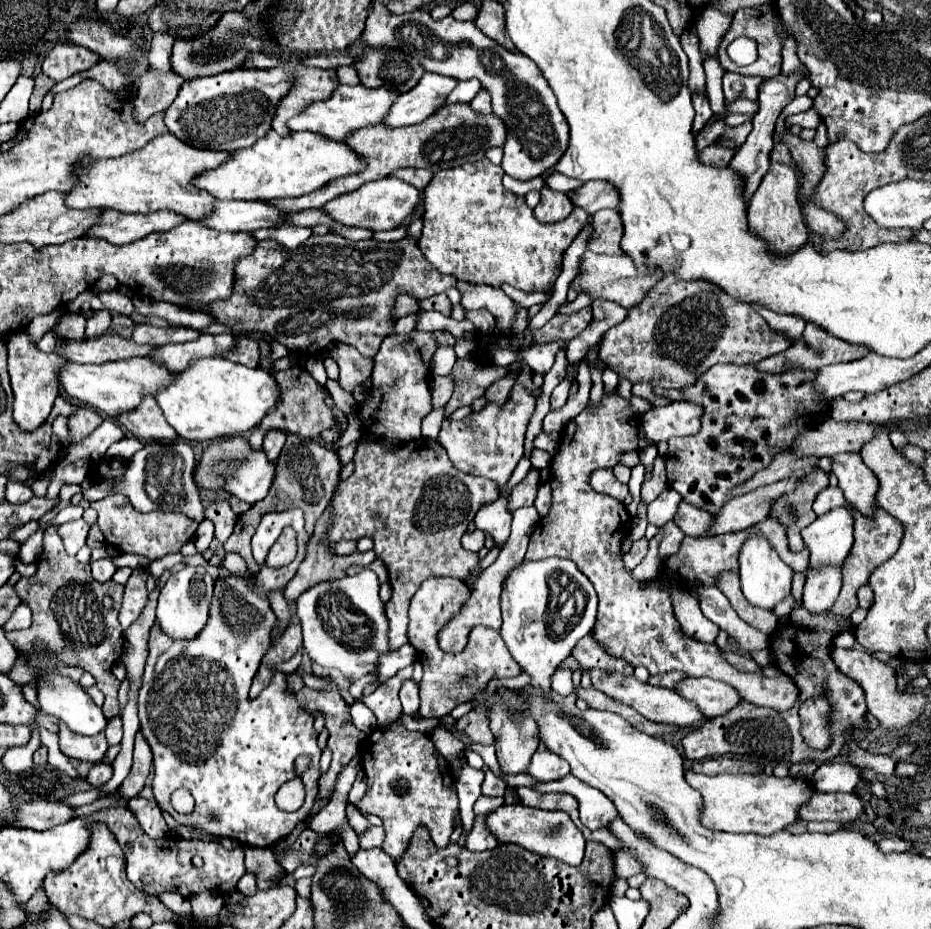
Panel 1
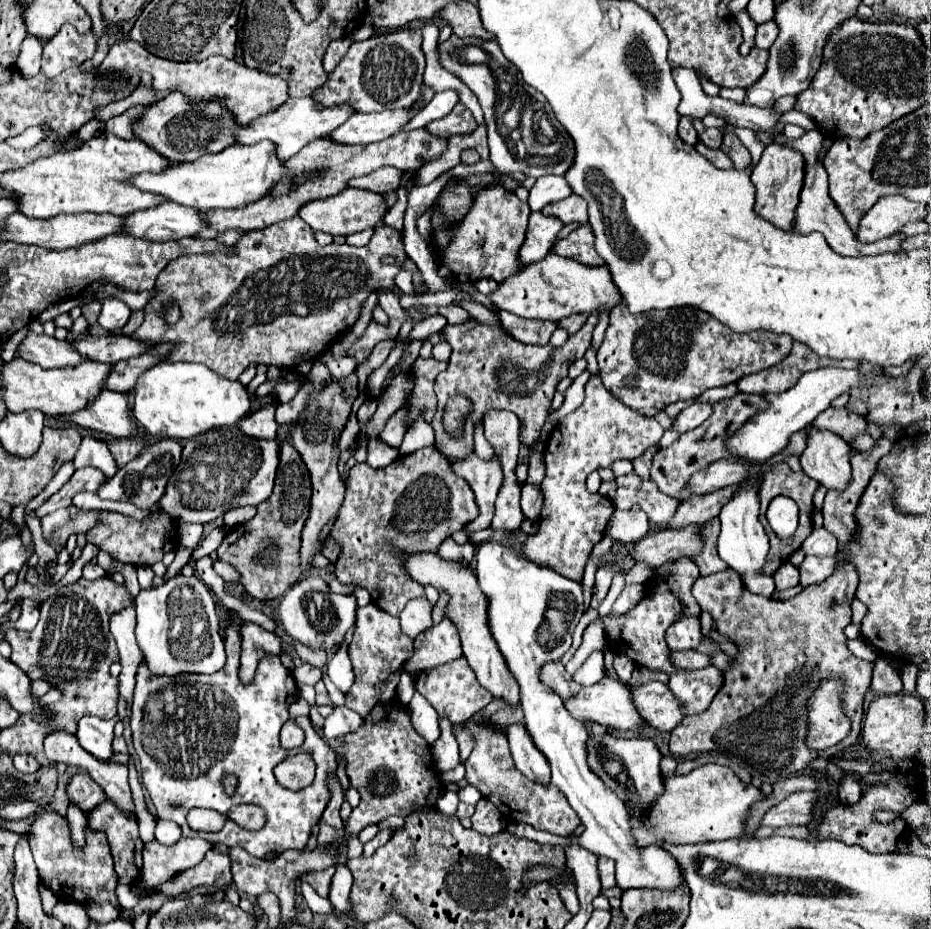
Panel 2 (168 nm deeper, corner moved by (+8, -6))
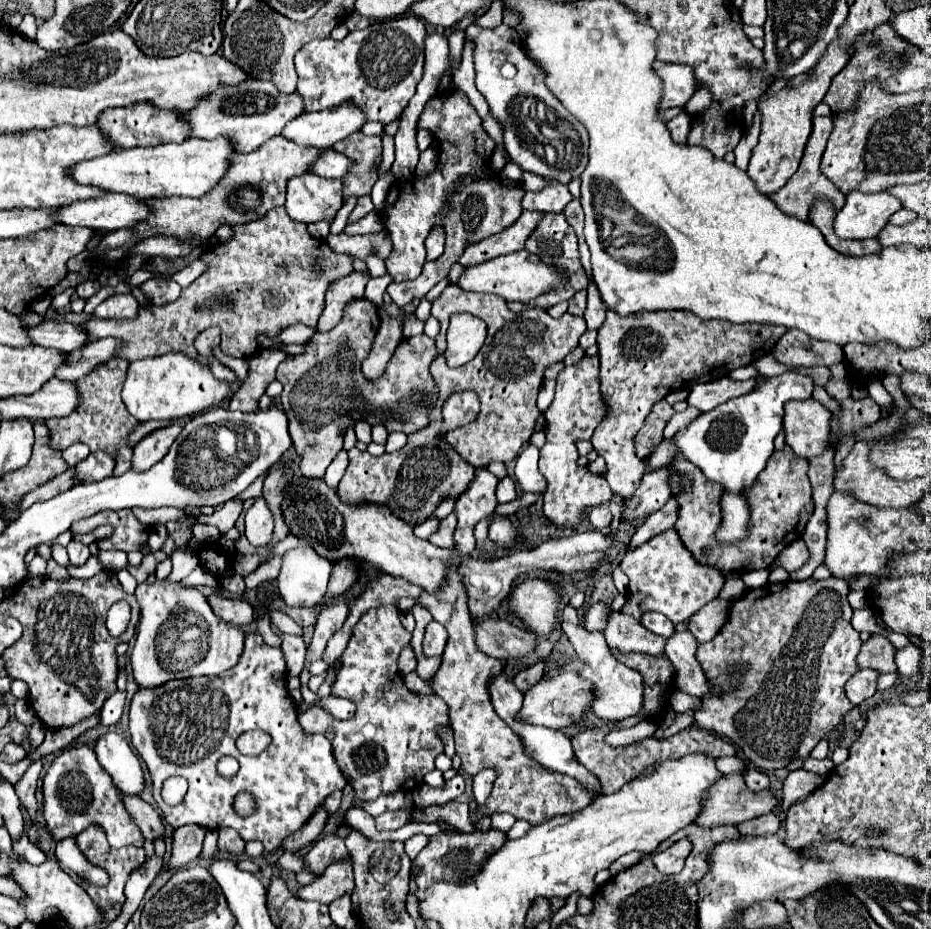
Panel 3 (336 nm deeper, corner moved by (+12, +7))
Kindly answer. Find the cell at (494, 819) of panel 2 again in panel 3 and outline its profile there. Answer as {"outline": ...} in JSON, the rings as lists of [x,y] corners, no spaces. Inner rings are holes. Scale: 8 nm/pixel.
{"outline":[[[482,770],[480,774],[474,776],[474,798],[480,808],[486,808],[486,800],[488,800],[488,794],[492,792],[494,778],[496,778],[494,770]]]}

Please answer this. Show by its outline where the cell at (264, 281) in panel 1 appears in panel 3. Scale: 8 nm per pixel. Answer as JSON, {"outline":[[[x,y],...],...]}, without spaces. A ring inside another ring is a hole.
{"outline":[[[284,208],[270,210],[264,218],[256,222],[248,222],[244,226],[234,226],[232,228],[232,238],[230,242],[212,246],[206,250],[200,260],[208,266],[202,276],[198,276],[188,288],[182,290],[182,296],[176,302],[164,304],[164,306],[150,306],[150,308],[138,308],[138,316],[134,320],[100,320],[100,318],[90,318],[84,322],[84,328],[92,338],[124,338],[128,342],[128,350],[120,354],[120,358],[126,358],[128,362],[140,360],[140,358],[150,358],[150,356],[160,356],[166,352],[184,352],[192,358],[198,358],[198,352],[194,348],[194,340],[200,332],[206,328],[218,326],[222,330],[222,352],[232,358],[250,358],[256,350],[254,346],[258,344],[258,336],[278,336],[282,330],[288,326],[302,322],[310,328],[318,324],[318,318],[324,310],[324,296],[328,286],[344,278],[352,272],[352,260],[354,256],[350,254],[338,254],[334,252],[324,240],[318,240],[310,236],[308,226],[304,222],[296,222],[288,216]]]}

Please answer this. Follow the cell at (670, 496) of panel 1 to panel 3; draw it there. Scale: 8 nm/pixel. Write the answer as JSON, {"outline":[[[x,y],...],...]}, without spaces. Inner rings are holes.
{"outline":[[[596,506],[596,508],[588,510],[586,518],[588,518],[590,524],[592,524],[594,528],[598,528],[598,530],[608,528],[608,526],[614,522],[614,516],[612,516],[612,512],[608,510],[608,506]]]}

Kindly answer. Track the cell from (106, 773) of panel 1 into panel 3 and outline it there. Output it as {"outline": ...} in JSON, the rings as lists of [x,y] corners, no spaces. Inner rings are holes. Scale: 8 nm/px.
{"outline":[[[74,746],[64,750],[48,768],[48,776],[44,778],[44,822],[52,832],[54,840],[62,840],[68,836],[80,834],[80,830],[88,828],[90,824],[104,826],[108,834],[108,842],[112,846],[142,846],[144,836],[140,828],[130,820],[128,812],[124,810],[110,774],[100,766],[96,754],[90,746]]]}

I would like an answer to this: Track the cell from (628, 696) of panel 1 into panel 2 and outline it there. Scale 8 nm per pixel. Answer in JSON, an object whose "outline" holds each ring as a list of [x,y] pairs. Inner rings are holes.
{"outline":[[[604,677],[596,685],[582,687],[576,695],[572,695],[572,697],[568,697],[564,701],[564,707],[580,723],[610,725],[614,729],[636,729],[636,727],[642,727],[642,719],[640,719],[636,707],[632,705],[632,699],[630,699],[630,691],[626,689],[624,683],[618,683],[618,681],[610,679],[610,677]]]}

